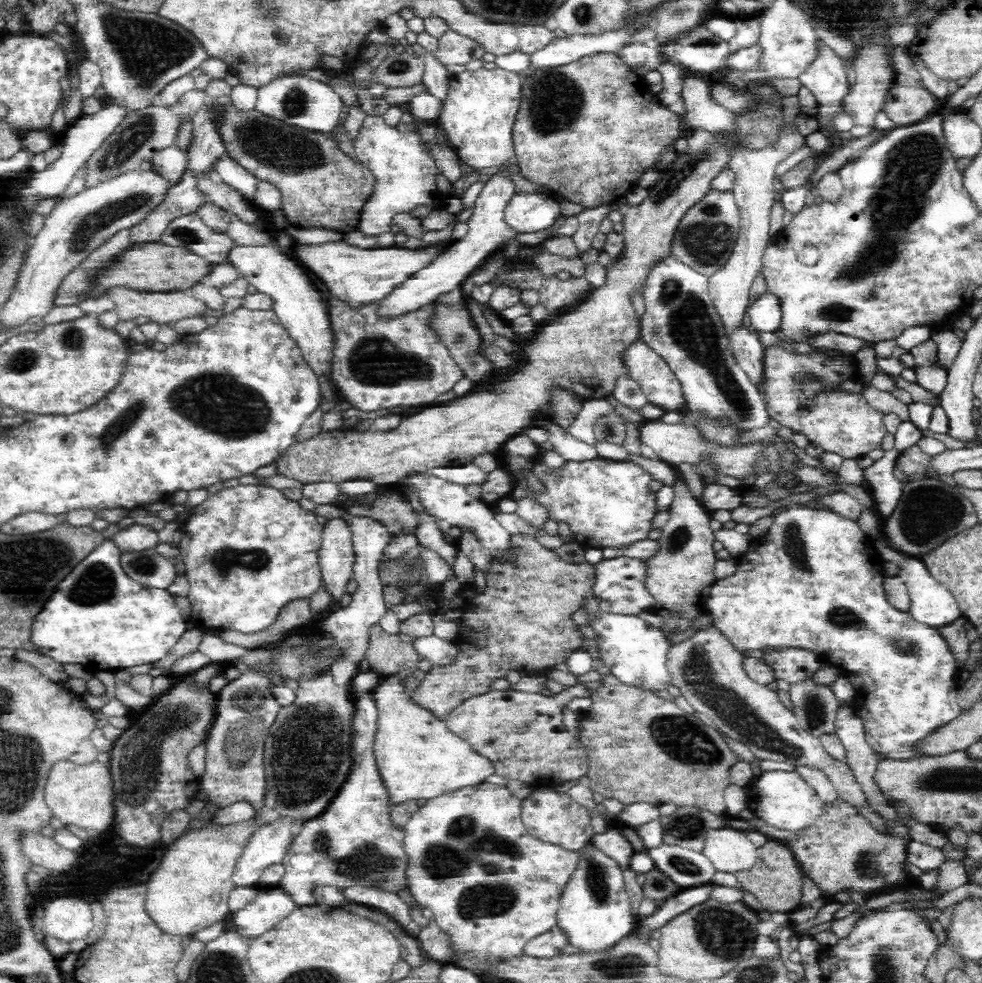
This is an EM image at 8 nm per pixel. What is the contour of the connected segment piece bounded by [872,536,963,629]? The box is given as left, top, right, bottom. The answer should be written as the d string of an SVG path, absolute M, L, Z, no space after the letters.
M880 536L872 540L872 544L874 553L883 561L895 560L895 562L901 562L903 564L901 580L905 583L907 592L910 595L912 607L909 614L916 623L930 628L941 629L952 626L952 624L955 624L963 617L954 595L930 576L930 573L926 571L924 564L918 558L898 556L899 552L892 550Z

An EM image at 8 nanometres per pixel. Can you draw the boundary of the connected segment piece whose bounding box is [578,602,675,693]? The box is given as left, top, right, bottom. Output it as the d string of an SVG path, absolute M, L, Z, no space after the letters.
M586 602L580 604L578 611L584 612L586 616L585 626L594 630L599 658L618 683L650 693L668 692L670 688L674 688L672 673L666 666L670 645L659 628L640 620L636 615L614 614L604 610L592 612Z

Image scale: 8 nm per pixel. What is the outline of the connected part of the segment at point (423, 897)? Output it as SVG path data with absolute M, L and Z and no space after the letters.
M482 781L421 803L416 814L413 814L412 818L408 820L402 832L404 834L403 849L407 856L405 886L408 888L409 893L414 896L417 904L422 908L432 910L432 918L438 923L438 926L443 931L450 933L452 949L454 951L460 951L460 953L470 952L472 957L476 957L480 961L484 957L488 957L488 959L501 959L502 957L522 953L523 946L527 940L550 932L557 924L557 912L562 892L570 878L572 878L572 874L576 872L578 862L580 862L580 853L570 852L555 844L542 842L536 837L528 835L521 820L521 800L511 795L506 786L498 785L498 783Z

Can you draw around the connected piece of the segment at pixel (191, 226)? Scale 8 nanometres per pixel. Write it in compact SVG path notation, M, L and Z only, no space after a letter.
M197 213L172 220L161 241L168 246L193 251L210 265L230 263L230 254L237 247L234 237L214 231Z

